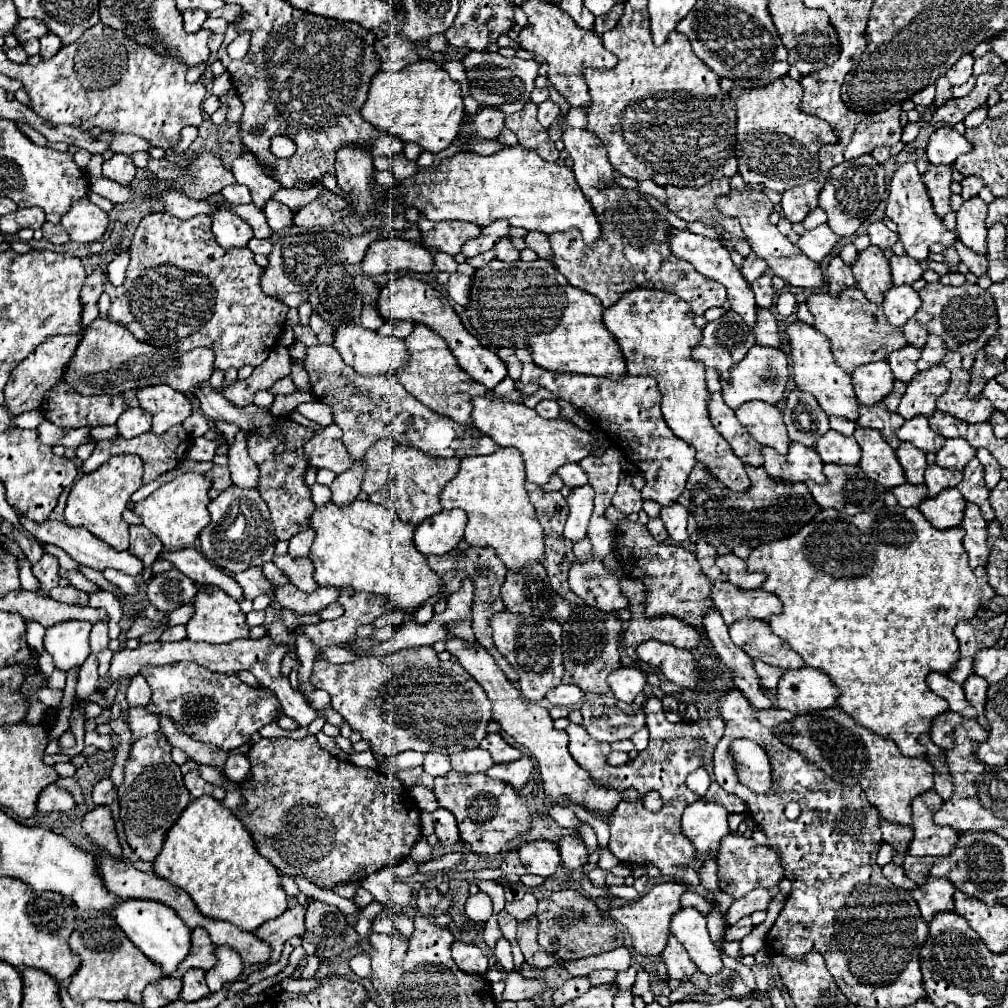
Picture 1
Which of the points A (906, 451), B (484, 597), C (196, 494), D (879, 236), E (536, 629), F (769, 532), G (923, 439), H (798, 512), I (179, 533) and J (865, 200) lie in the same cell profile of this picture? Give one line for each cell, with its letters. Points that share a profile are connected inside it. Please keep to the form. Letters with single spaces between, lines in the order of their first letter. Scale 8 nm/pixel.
A
B
C I
D
E
F H
G
J

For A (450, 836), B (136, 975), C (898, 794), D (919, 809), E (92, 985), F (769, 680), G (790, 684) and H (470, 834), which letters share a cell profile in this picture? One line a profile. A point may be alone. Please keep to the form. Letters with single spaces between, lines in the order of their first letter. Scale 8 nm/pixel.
A
B E
C
D
F
G
H

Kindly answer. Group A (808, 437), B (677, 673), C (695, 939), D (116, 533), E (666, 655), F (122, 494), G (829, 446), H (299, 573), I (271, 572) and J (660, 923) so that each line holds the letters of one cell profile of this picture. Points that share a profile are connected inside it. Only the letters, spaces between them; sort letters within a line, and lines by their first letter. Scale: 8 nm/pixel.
A
B E
C
D F
G
H
I
J

